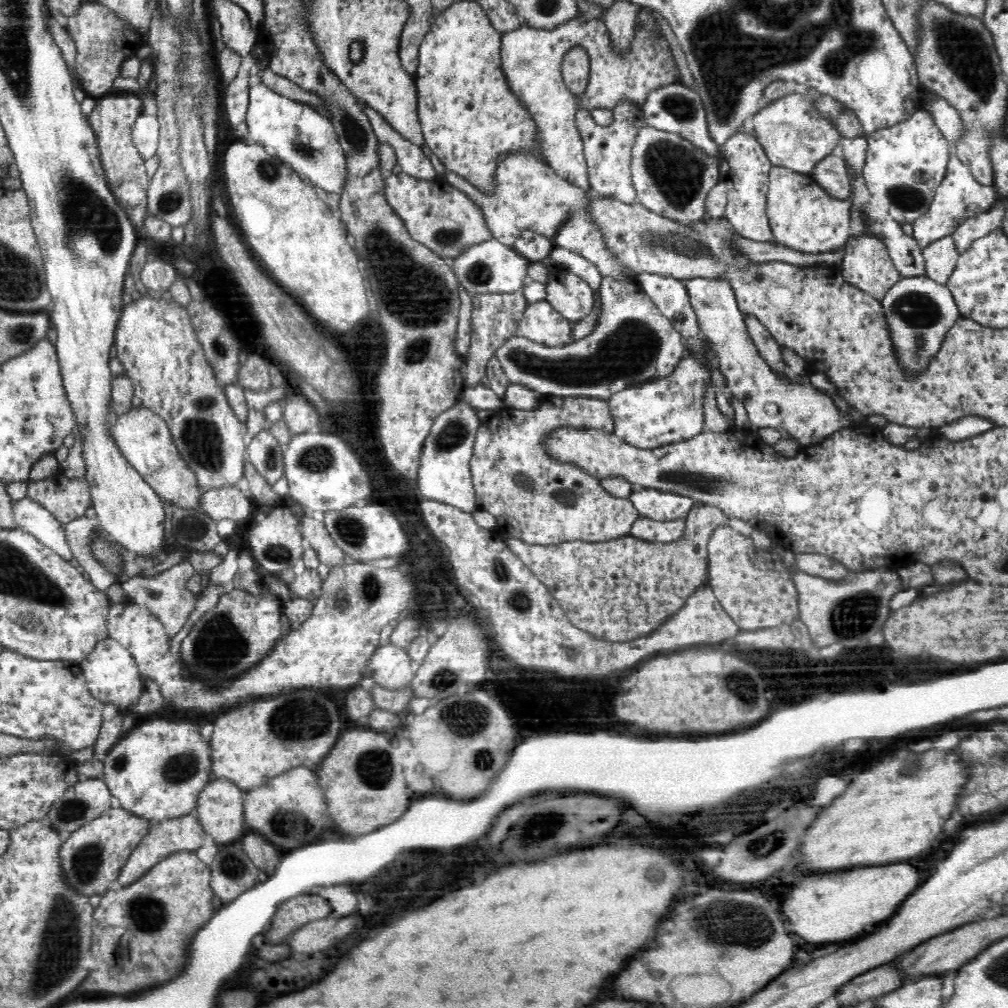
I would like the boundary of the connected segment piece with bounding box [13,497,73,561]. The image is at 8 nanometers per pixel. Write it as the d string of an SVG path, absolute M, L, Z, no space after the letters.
M23 498L13 504L18 528L35 536L44 546L69 561L72 549L68 544L64 523L60 522L46 507L31 498Z

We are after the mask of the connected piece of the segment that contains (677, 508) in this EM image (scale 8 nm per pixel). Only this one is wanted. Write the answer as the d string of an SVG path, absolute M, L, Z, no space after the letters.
M655 488L632 492L629 498L641 517L662 522L676 520L677 518L684 520L688 512L696 506L688 496L680 496L673 492L664 492Z

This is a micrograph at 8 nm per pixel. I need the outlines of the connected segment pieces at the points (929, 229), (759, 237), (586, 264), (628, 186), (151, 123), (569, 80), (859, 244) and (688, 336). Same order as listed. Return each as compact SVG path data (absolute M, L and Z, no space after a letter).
M952 156L950 164L948 164L948 174L944 176L940 186L936 189L927 213L911 222L914 229L912 237L924 248L931 242L952 235L964 221L974 217L975 214L988 212L999 199L996 185L982 186L982 184L978 184L970 174L970 170L956 156Z
M738 132L724 142L724 148L719 156L721 170L719 181L725 183L726 205L724 217L731 222L732 229L738 235L756 242L775 244L767 212L767 192L769 173L773 165L769 162L763 146L756 139L755 132L741 134Z
M556 246L553 247L549 256L558 263L565 265L570 273L574 273L584 279L594 289L594 292L598 290L603 279L602 273L598 271L598 267L590 260L572 250Z
M622 102L613 111L614 122L610 126L602 127L596 125L590 111L579 109L575 122L584 145L584 157L588 164L589 188L587 197L611 198L634 204L637 200L637 192L633 187L631 179L632 147L638 132L647 126L641 109L630 105L629 102Z
M140 114L132 126L132 143L140 157L149 160L157 152L160 142L160 124L157 117Z
M574 46L566 52L561 66L561 75L565 85L575 96L584 94L588 84L590 61L588 53L580 46Z
M874 236L850 238L845 244L845 253L839 267L848 284L871 294L879 301L902 277L899 270L896 270L886 245Z
M641 272L638 284L682 335L686 350L703 357L705 350L710 348L707 348L708 342L700 330L684 280Z

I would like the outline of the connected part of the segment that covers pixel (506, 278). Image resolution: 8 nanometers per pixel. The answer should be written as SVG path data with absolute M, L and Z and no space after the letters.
M495 239L468 246L458 257L454 257L452 262L454 262L453 271L456 278L472 298L478 294L516 292L529 281L526 270L531 261L513 247L506 246Z

